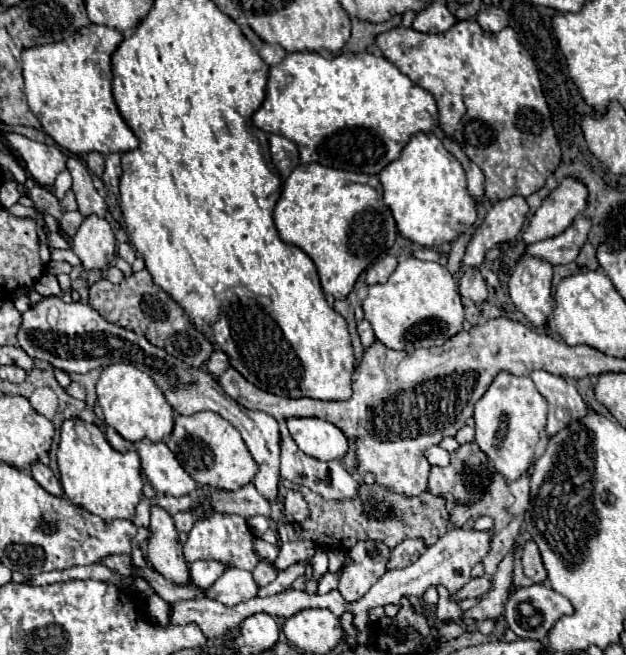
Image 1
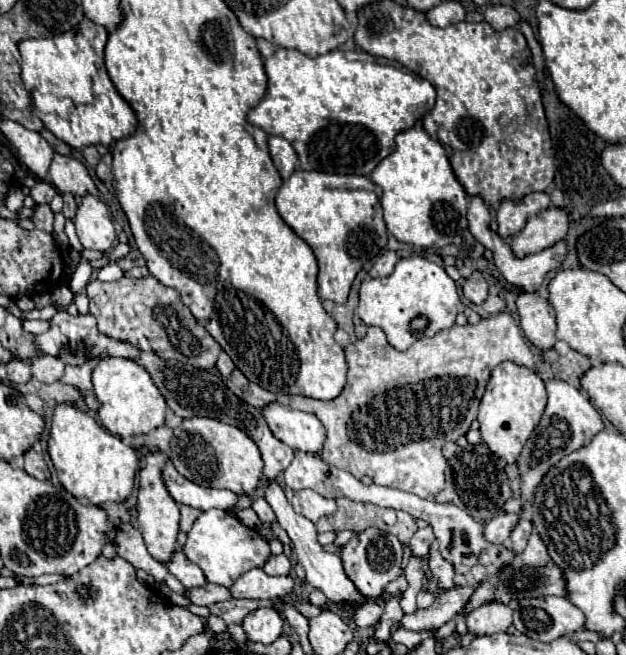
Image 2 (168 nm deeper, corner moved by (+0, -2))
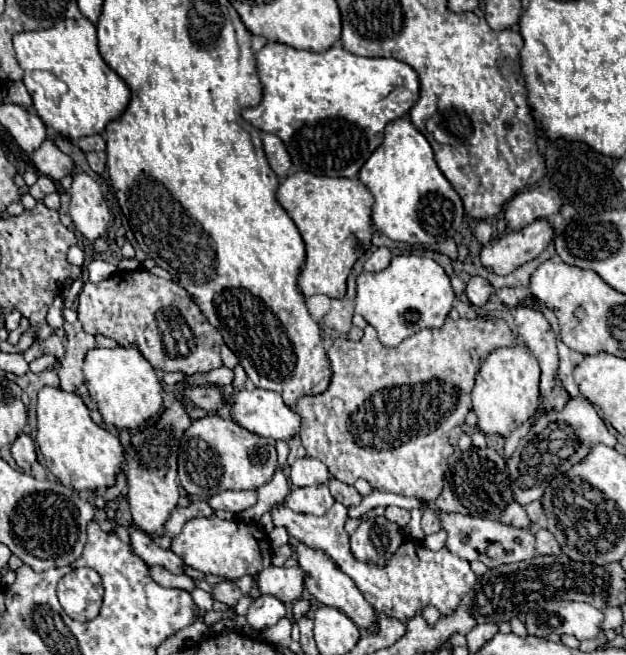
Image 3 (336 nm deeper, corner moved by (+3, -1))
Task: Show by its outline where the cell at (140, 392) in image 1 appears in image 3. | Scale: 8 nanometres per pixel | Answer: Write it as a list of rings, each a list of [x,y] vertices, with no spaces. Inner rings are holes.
[[[95,347],[85,355],[83,373],[89,395],[97,403],[97,409],[107,425],[119,429],[137,429],[143,421],[147,421],[161,409],[163,387],[159,373],[135,347]]]

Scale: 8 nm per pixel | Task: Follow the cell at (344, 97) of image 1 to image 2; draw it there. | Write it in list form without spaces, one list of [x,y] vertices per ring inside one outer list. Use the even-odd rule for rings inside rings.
[[[278,48],[264,62],[268,90],[264,100],[248,112],[248,122],[262,128],[266,134],[284,136],[298,152],[302,170],[370,176],[372,170],[394,150],[396,134],[410,130],[422,114],[428,114],[436,104],[436,92],[428,80],[398,68],[402,66],[360,50],[332,50],[310,58],[298,50]]]

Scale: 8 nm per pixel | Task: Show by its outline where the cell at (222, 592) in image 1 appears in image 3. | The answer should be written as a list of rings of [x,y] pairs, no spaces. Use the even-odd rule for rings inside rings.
[[[269,565],[267,569],[255,575],[255,585],[265,595],[275,595],[283,603],[293,603],[301,599],[305,589],[305,579],[307,579],[307,573],[299,565],[289,569]]]

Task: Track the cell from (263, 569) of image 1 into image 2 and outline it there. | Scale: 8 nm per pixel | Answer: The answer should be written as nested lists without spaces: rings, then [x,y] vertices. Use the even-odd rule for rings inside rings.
[[[280,554],[280,556],[270,556],[270,560],[262,568],[268,576],[288,576],[290,574],[290,560]]]

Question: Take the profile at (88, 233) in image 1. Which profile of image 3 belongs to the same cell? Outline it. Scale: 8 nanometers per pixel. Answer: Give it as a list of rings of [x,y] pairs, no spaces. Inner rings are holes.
[[[79,171],[73,177],[73,185],[69,189],[71,195],[71,219],[89,241],[95,241],[107,231],[109,225],[109,207],[103,199],[99,183],[91,179],[87,173]]]

